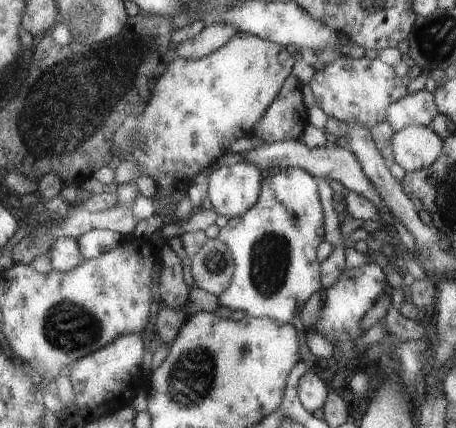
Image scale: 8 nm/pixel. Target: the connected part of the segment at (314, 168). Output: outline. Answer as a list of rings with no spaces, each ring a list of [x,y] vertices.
[[[285,139],[282,141],[273,141],[272,143],[263,142],[259,146],[249,149],[249,152],[242,153],[243,161],[251,163],[263,173],[271,167],[278,167],[278,169],[287,167],[297,167],[307,171],[311,176],[321,177],[328,181],[335,180],[342,183],[342,186],[348,189],[348,191],[355,192],[364,197],[368,202],[372,203],[377,210],[382,210],[384,214],[391,214],[391,210],[383,202],[383,199],[376,192],[373,183],[366,179],[363,174],[360,164],[356,161],[356,158],[352,155],[350,150],[347,150],[344,146],[335,146],[333,144],[324,147],[307,148],[298,139]]]

